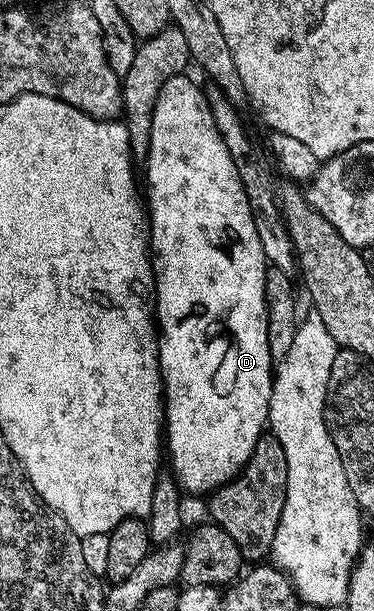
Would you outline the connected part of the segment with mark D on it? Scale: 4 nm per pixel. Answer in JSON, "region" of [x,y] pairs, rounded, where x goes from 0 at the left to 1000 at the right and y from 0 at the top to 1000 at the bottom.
{"region":[[[481,121],[481,123],[476,123],[476,124],[465,124],[465,126],[463,126],[463,128],[452,128],[452,134],[441,134],[441,141],[439,141],[439,142],[436,142],[436,146],[433,146],[433,147],[430,147],[430,154],[428,154],[428,155],[425,155],[425,159],[422,159],[422,160],[420,160],[420,173],[417,173],[417,175],[414,175],[414,185],[412,185],[412,187],[409,187],[409,219],[406,219],[406,221],[404,221],[404,244],[401,244],[401,245],[398,245],[398,252],[396,252],[396,254],[393,254],[393,259],[390,259],[390,264],[388,264],[388,273],[393,273],[393,308],[390,308],[390,301],[388,301],[388,327],[390,327],[390,332],[393,332],[393,334],[396,334],[396,336],[398,336],[398,411],[401,411],[401,416],[404,416],[404,439],[406,439],[406,440],[409,440],[409,444],[414,444],[414,476],[412,476],[412,480],[409,480],[409,511],[412,511],[412,516],[414,516],[414,517],[417,517],[417,519],[420,519],[420,555],[422,555],[422,560],[425,560],[425,612],[428,612],[428,617],[430,617],[430,620],[433,620],[433,624],[436,624],[436,651],[439,651],[439,656],[441,656],[441,740],[444,740],[444,745],[447,745],[447,740],[449,740],[449,743],[452,743],[452,745],[457,745],[457,766],[460,766],[460,768],[457,768],[457,766],[455,766],[455,771],[457,771],[457,773],[460,773],[460,774],[463,774],[463,777],[465,777],[465,781],[468,781],[468,789],[471,789],[471,792],[476,792],[476,794],[479,794],[479,797],[481,797],[481,800],[487,800],[487,804],[489,804],[489,805],[492,805],[492,807],[500,807],[500,805],[545,805],[545,809],[561,809],[561,807],[567,807],[567,805],[572,805],[572,804],[575,804],[575,800],[578,800],[578,797],[580,797],[580,795],[583,795],[583,794],[588,794],[588,792],[607,792],[607,791],[610,791],[610,789],[612,789],[612,787],[615,787],[615,786],[620,786],[620,782],[623,782],[623,781],[626,781],[626,779],[631,779],[631,776],[636,776],[636,774],[639,774],[639,771],[642,771],[642,769],[644,769],[644,768],[650,768],[650,764],[655,764],[655,763],[658,763],[658,759],[660,759],[660,758],[663,758],[663,756],[666,756],[666,750],[668,750],[668,748],[671,748],[671,745],[674,745],[674,743],[676,743],[676,736],[679,736],[679,735],[682,735],[682,732],[684,732],[684,730],[687,730],[687,723],[690,723],[690,722],[693,722],[693,715],[695,715],[695,714],[701,714],[701,712],[706,712],[706,707],[709,707],[709,702],[711,702],[711,700],[714,700],[714,699],[717,699],[717,694],[719,694],[719,689],[717,689],[717,686],[714,686],[714,679],[717,679],[717,678],[719,678],[719,658],[722,658],[722,656],[725,656],[725,625],[727,625],[727,620],[730,620],[730,591],[727,591],[727,588],[725,588],[725,574],[722,574],[722,573],[719,573],[719,547],[717,547],[717,545],[714,545],[714,502],[711,502],[711,501],[709,501],[709,448],[711,448],[711,447],[714,447],[714,439],[717,439],[717,430],[714,430],[714,424],[711,424],[711,422],[709,422],[709,409],[698,409],[698,390],[687,390],[687,370],[676,370],[676,350],[674,350],[674,349],[671,349],[671,345],[668,345],[668,344],[666,344],[666,324],[655,324],[655,304],[644,304],[644,290],[639,290],[639,288],[636,288],[636,286],[634,286],[634,272],[623,272],[623,259],[620,259],[620,255],[615,255],[615,252],[612,252],[612,244],[610,244],[610,242],[604,242],[604,241],[602,241],[602,232],[599,232],[599,231],[596,231],[596,227],[594,227],[594,226],[591,226],[591,219],[588,219],[588,218],[586,218],[586,214],[583,214],[583,213],[580,213],[580,200],[570,200],[570,187],[567,187],[567,185],[564,185],[564,182],[561,182],[561,180],[559,180],[559,173],[556,173],[556,172],[553,172],[553,160],[551,160],[551,155],[548,155],[548,151],[545,151],[545,146],[543,146],[543,144],[540,144],[540,142],[535,142],[535,144],[529,144],[529,141],[527,141],[527,139],[521,139],[521,137],[519,137],[519,134],[516,134],[516,133],[511,133],[511,131],[508,131],[508,128],[505,128],[505,126],[508,126],[508,123],[500,123],[500,121]]]}

